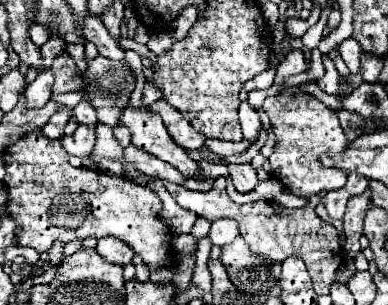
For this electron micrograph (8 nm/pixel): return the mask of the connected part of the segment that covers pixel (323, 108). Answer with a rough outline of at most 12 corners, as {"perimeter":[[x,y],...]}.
{"perimeter":[[291,87],[267,97],[277,135],[273,179],[303,199],[341,189],[347,173],[319,165],[343,151],[333,109]]}

